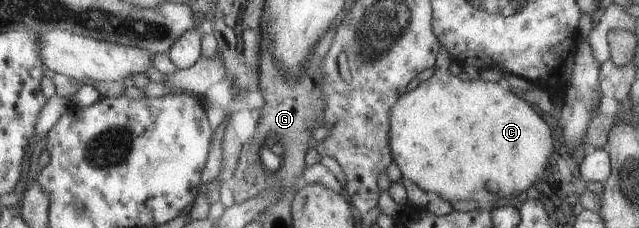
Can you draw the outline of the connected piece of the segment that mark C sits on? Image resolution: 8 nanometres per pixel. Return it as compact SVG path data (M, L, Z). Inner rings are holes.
M442 45L439 47L439 51L441 51L441 55L437 55L437 67L435 67L433 75L429 79L420 82L415 89L411 89L409 92L405 91L405 94L401 95L400 99L397 99L396 104L391 108L388 146L391 149L391 153L393 153L393 157L395 157L395 163L401 172L401 176L415 184L423 192L431 192L449 203L453 200L476 201L480 206L484 206L490 202L497 202L501 198L525 192L525 189L531 183L535 183L545 173L545 169L549 165L549 157L551 157L551 151L553 151L553 139L549 135L549 127L529 107L529 103L519 99L519 97L515 97L513 93L501 89L497 83L485 82L481 81L481 79L461 81L459 77L455 76L453 61Z

